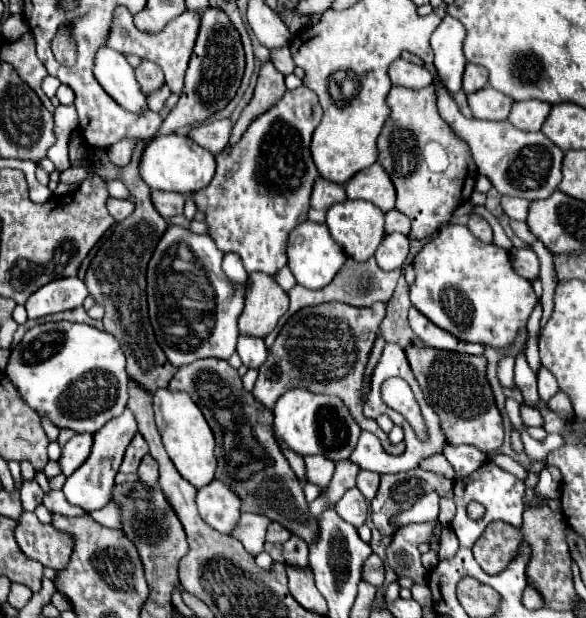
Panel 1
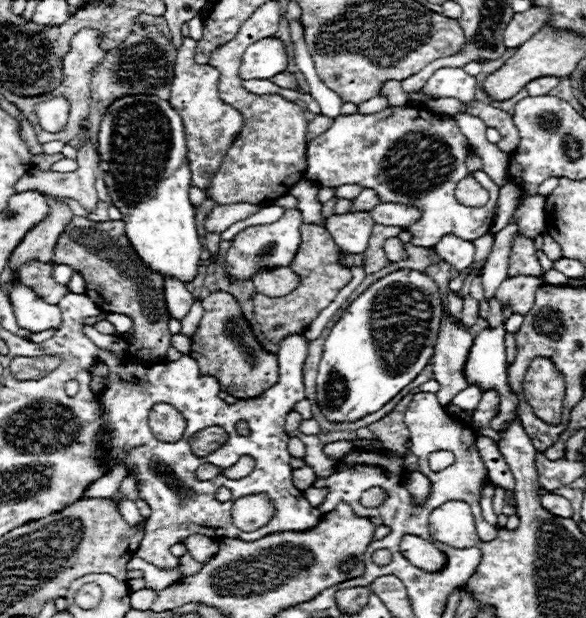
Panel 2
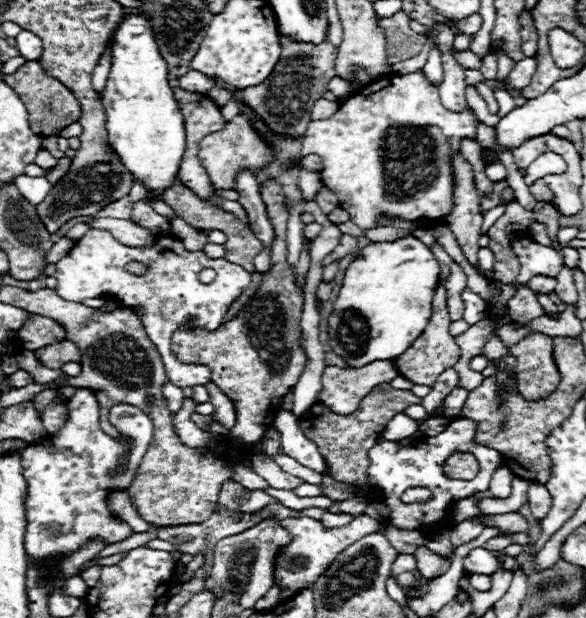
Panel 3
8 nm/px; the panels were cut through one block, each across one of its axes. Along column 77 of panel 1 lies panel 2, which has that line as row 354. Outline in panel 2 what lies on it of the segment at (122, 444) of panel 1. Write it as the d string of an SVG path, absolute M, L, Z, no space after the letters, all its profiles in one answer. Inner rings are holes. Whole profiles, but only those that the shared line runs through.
M504 326L496 330L484 330L474 338L472 352L468 356L466 364L466 376L468 382L478 382L484 390L496 388L500 392L500 402L512 404L512 412L502 412L498 404L498 416L492 420L494 430L506 428L506 422L510 418L516 418L516 396L510 394L510 388L506 386L506 348L504 348Z

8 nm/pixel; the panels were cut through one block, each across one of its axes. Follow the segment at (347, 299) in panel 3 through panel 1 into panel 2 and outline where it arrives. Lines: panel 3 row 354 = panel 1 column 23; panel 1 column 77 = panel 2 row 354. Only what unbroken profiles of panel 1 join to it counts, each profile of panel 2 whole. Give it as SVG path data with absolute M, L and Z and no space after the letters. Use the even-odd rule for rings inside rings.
M404 268L376 280L366 292L348 304L324 342L324 356L316 378L316 400L322 414L334 422L352 422L380 410L388 400L392 400L428 364L438 340L442 314L444 296L428 274Z

